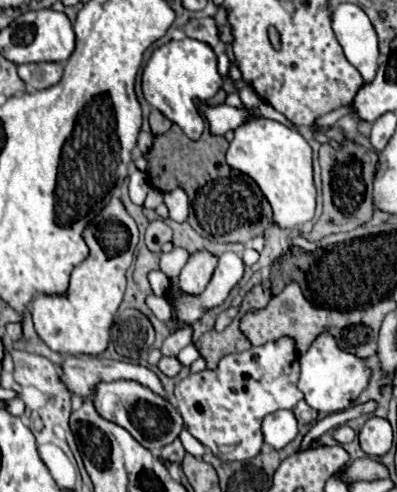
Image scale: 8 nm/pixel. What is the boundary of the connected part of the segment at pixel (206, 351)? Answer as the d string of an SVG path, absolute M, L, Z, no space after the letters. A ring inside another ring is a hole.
M238 317L222 331L208 331L202 335L202 339L196 343L200 355L206 359L208 369L216 369L216 365L220 363L222 357L232 355L232 353L240 353L250 349L250 341L240 333L238 329Z

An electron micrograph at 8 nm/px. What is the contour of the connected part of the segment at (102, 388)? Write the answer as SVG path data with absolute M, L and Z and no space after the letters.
M112 381L112 383L98 383L90 397L98 415L104 417L106 421L112 421L120 427L124 427L142 447L150 449L152 453L158 453L162 447L178 439L184 421L176 405L172 405L168 399L156 395L148 387L140 385L138 381Z

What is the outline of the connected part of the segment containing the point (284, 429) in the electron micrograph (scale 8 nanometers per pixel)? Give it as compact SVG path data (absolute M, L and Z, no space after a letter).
M276 411L262 421L264 443L272 449L284 449L298 435L298 423L292 411Z

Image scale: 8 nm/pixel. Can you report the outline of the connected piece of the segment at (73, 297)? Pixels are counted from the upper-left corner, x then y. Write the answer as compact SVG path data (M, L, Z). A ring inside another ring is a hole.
M112 197L110 203L92 219L92 223L86 225L82 235L90 249L88 259L72 271L70 285L64 293L34 297L32 321L36 333L52 351L66 355L100 355L108 347L110 325L124 297L126 269L130 267L138 245L138 227L122 201Z

